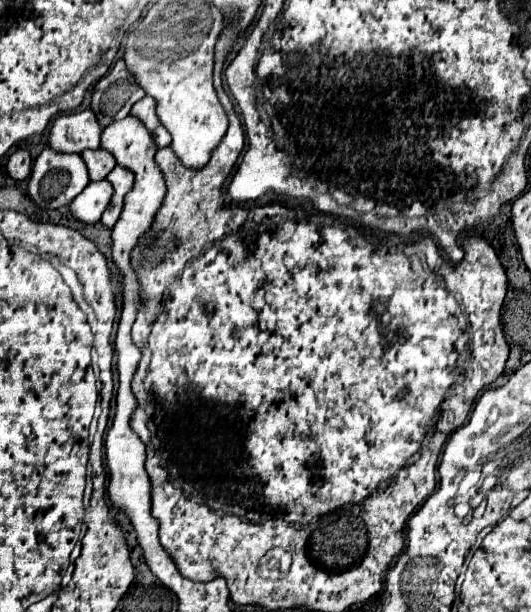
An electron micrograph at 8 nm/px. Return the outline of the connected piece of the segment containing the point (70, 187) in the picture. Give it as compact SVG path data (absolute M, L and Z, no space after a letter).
M45 148L33 164L33 170L31 170L31 176L29 176L29 182L27 182L27 196L41 210L57 210L61 206L69 206L73 202L73 198L79 196L87 184L89 184L87 166L79 158L79 154L67 156L67 154L57 154L53 150Z

